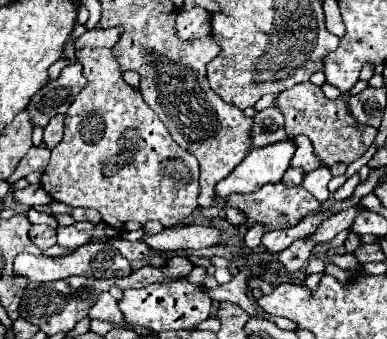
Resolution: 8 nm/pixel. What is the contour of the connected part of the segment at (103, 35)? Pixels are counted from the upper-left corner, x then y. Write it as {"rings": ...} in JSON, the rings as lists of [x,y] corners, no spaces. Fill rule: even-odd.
{"rings":[[[113,27],[113,29],[91,29],[87,33],[83,33],[77,41],[75,41],[75,49],[83,49],[83,47],[113,47],[119,37],[123,33],[123,27]]]}

